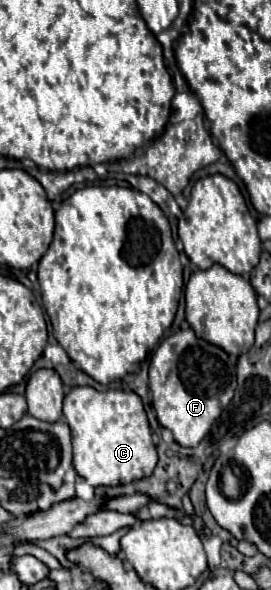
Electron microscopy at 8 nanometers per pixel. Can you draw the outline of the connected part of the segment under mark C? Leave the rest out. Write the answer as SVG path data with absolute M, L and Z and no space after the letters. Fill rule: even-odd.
M73 387L63 399L63 415L73 435L73 467L93 487L115 487L149 477L157 467L157 451L139 395L133 391L97 391Z

